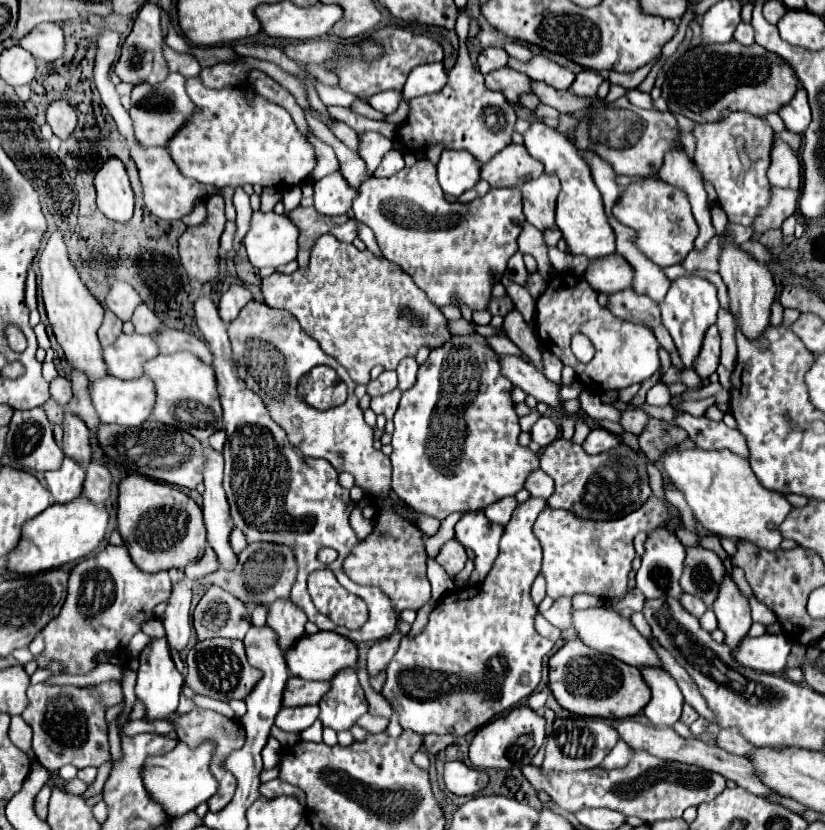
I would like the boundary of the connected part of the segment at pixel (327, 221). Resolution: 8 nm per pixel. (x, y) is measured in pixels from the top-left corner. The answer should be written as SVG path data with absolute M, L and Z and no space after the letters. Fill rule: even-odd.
M296 207L294 211L286 213L286 217L290 217L290 221L300 229L300 237L298 237L298 265L304 267L308 265L308 257L310 257L310 249L314 245L314 241L318 239L318 221L320 221L320 235L328 233L334 225L340 225L344 221L348 221L346 215L340 217L324 217L318 215L314 207ZM334 221L334 223L332 223Z

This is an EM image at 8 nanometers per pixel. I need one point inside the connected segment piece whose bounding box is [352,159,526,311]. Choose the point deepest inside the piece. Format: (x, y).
(455, 252)

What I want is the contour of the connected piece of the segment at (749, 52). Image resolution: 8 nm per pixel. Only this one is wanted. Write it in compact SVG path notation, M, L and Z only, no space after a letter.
M728 41L728 45L700 45L678 57L672 63L672 69L668 69L666 83L662 85L662 97L666 99L668 109L672 113L686 115L692 121L718 121L718 117L724 117L724 113L732 111L750 111L752 115L758 117L770 111L778 111L794 97L796 89L798 89L796 73L788 63L782 63L782 57L766 51L756 43L744 47L738 41Z

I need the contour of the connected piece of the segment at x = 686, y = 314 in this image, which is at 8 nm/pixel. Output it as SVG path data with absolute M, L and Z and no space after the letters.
M682 275L670 283L666 297L658 305L662 313L662 323L668 329L670 337L674 339L684 367L694 369L694 361L700 355L704 333L716 321L716 313L720 309L716 287L698 275Z

